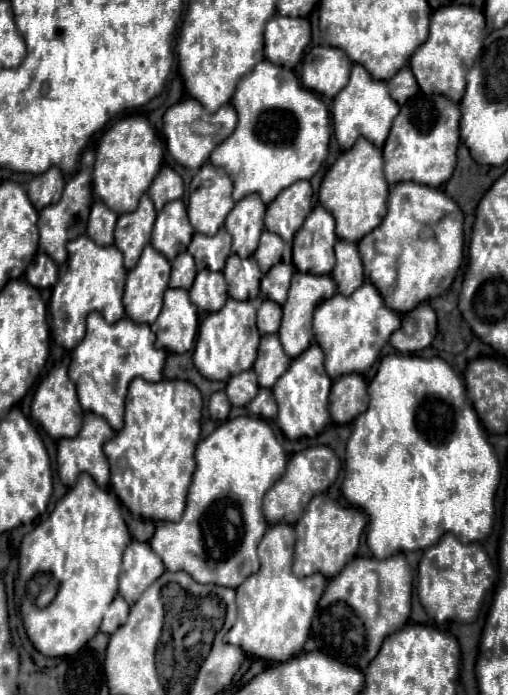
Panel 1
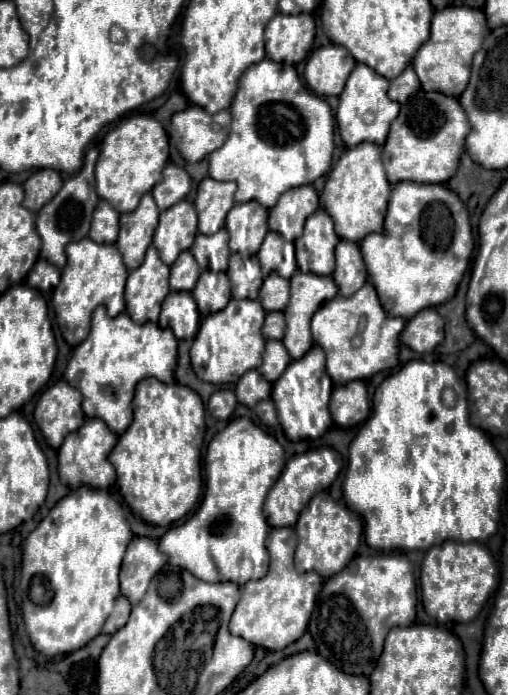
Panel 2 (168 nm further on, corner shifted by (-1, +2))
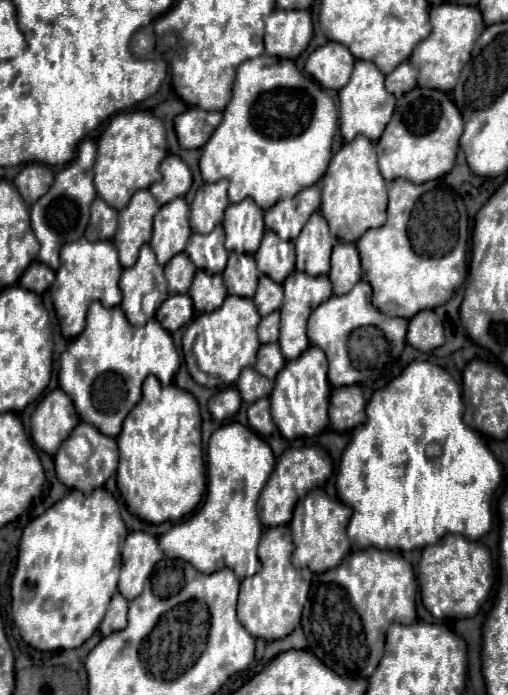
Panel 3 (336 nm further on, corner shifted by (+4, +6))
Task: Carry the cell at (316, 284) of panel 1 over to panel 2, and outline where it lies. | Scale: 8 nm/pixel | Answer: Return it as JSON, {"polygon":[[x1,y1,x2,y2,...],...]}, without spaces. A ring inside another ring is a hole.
{"polygon":[[295,272,291,276,291,298,289,298,287,308,283,310,285,320,287,320,287,330,285,330,283,344,285,344,285,348,287,348,287,352,293,360,303,356,313,346,311,328,309,328,311,316,319,310,321,304,329,302,335,296,337,296,337,284,331,276,317,276,317,274,303,274,303,272]]}

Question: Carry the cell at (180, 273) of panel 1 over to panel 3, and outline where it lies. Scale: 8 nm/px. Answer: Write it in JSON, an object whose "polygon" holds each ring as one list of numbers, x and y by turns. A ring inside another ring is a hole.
{"polygon":[[180,252,164,266,164,272,166,272,166,280,168,280,168,292,186,294,192,284,196,268,194,268,194,262,184,252]]}

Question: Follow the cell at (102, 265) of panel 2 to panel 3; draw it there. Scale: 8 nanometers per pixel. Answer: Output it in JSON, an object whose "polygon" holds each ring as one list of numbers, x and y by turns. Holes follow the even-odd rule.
{"polygon":[[78,238,62,246,60,268,56,270,56,282,50,288,50,296,52,296,64,338,76,338,82,332,90,302,100,300,106,308,120,304,122,300,122,294,118,288,120,274,122,274,122,266,118,262,118,252,110,240,90,242,86,238]]}

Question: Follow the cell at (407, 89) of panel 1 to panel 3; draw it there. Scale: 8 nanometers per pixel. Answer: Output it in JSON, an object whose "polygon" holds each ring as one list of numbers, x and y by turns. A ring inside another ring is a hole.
{"polygon":[[402,62,392,74,386,76,386,90,400,98,402,94,416,88,416,78,418,72,414,72,414,66,410,62]]}

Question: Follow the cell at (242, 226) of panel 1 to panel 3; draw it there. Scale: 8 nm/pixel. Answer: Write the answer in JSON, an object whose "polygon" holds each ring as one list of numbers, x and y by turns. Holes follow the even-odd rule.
{"polygon":[[246,198,238,204,230,204,224,212,226,250,236,254,254,254,264,234,264,210]]}

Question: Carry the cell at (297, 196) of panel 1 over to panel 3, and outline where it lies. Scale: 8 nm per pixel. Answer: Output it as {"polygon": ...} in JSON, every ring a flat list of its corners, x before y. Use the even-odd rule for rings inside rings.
{"polygon":[[308,186,292,198,284,198,264,214,266,228,278,232,282,240,294,240,312,212,320,208,320,186]]}

